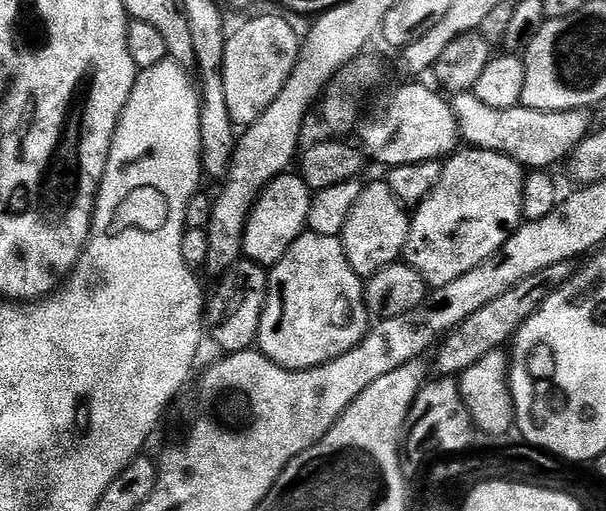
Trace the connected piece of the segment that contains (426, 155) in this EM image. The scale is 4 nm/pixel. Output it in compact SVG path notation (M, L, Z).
M419 81L411 82L415 83L401 88L392 97L383 119L377 120L363 135L362 146L366 154L370 158L372 155L377 162L384 163L384 168L387 169L430 159L442 160L450 156L461 143L459 125L451 111L450 102L446 98L443 100L444 96L438 90L430 91L429 88L422 87Z

